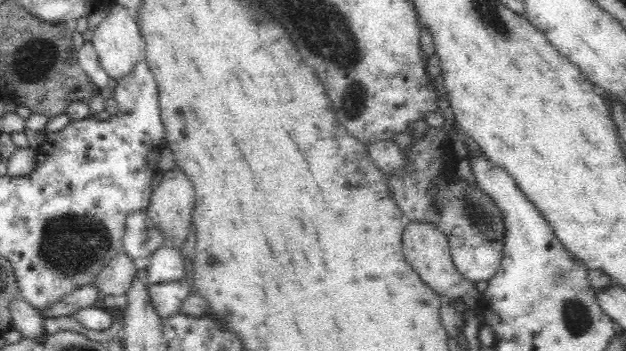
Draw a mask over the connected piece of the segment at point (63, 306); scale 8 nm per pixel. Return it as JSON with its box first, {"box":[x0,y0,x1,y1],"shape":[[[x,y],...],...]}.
{"box":[40,284,101,318],"shape":[[[93,284],[78,286],[58,298],[48,309],[43,309],[40,315],[43,318],[59,318],[59,316],[72,316],[72,312],[80,308],[101,306],[101,294]]]}

